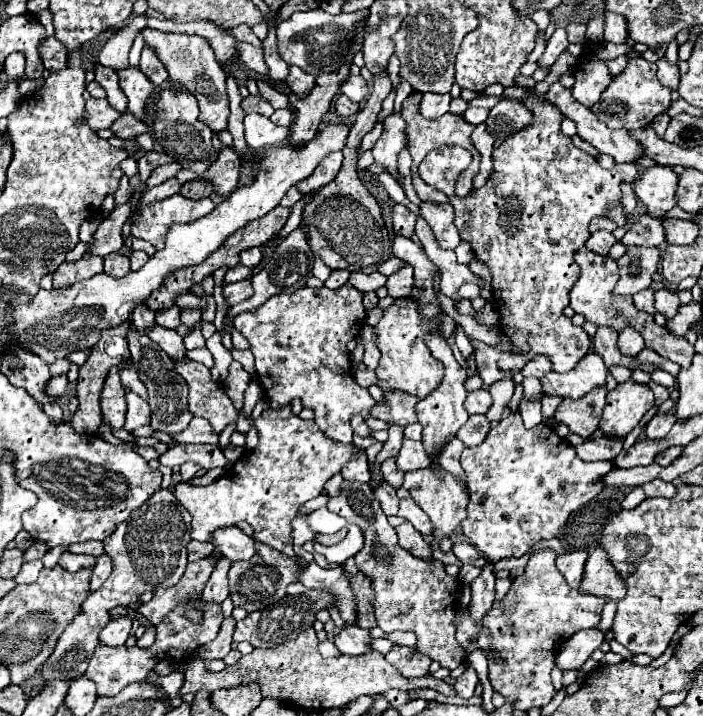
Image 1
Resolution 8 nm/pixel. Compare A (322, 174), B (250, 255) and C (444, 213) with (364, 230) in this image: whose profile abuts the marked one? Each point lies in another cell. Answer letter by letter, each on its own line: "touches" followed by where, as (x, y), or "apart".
A: touches (335, 176)
B: apart
C: apart

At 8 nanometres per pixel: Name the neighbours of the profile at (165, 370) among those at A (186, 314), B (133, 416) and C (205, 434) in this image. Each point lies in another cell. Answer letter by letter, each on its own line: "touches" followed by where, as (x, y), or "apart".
A: apart
B: touches (150, 411)
C: touches (184, 429)

